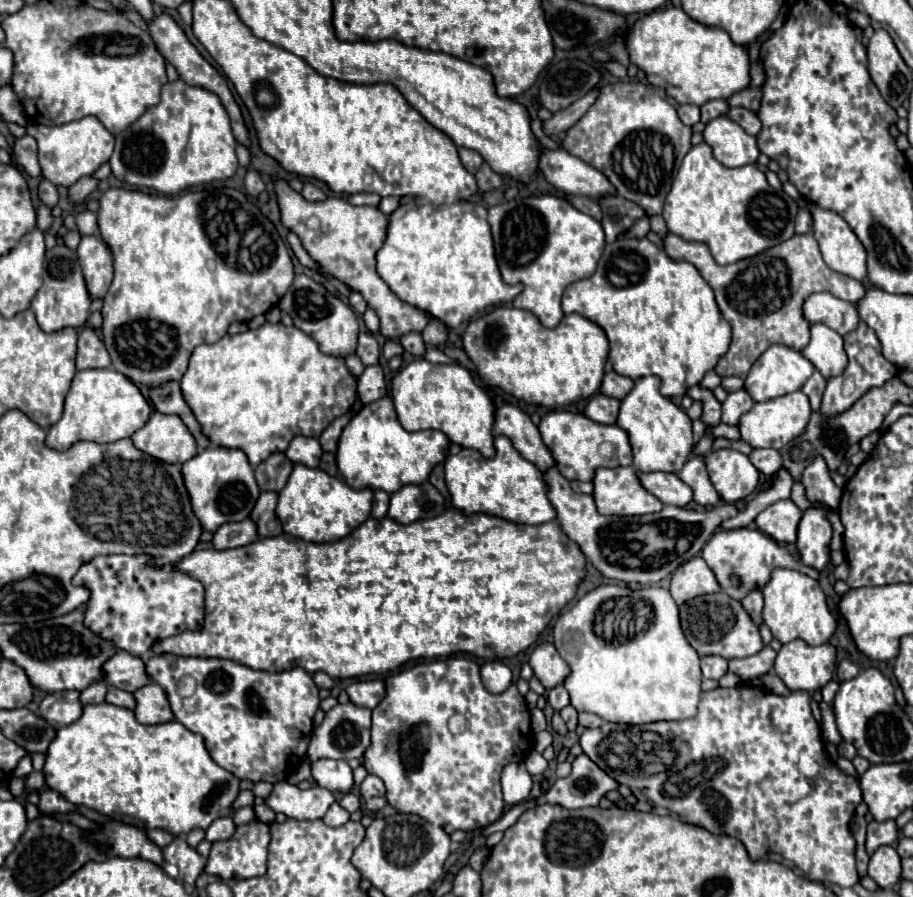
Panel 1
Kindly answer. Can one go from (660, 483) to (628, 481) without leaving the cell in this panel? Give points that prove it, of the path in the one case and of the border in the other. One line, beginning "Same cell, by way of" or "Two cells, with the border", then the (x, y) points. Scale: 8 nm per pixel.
Two cells, with the border (638, 473), (642, 486), (648, 492), (654, 494), (663, 505)

